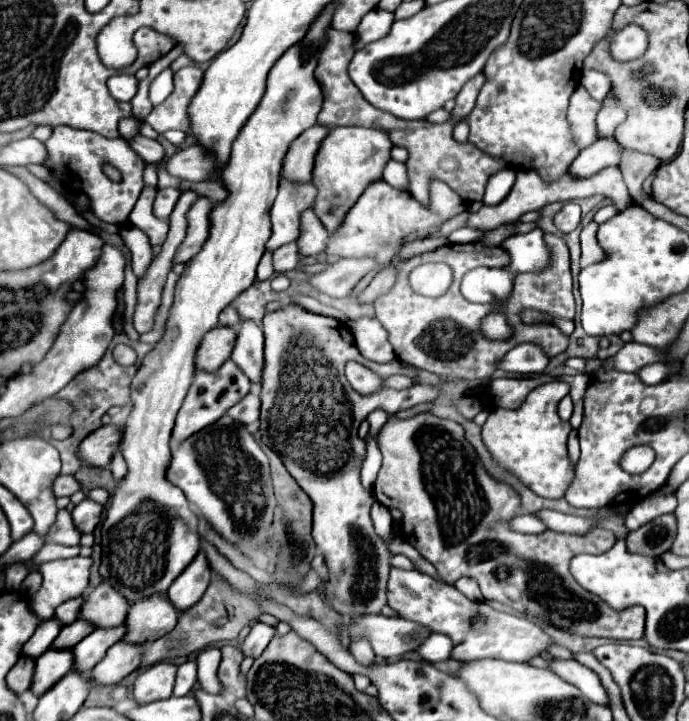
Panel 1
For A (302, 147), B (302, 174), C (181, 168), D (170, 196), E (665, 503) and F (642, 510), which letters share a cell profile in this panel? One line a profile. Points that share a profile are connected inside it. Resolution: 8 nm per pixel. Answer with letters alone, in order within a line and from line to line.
A B
C
D
E F

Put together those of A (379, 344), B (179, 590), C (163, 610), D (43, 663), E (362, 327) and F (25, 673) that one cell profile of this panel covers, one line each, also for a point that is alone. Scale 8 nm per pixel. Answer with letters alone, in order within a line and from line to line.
A E
B
C
D
F

